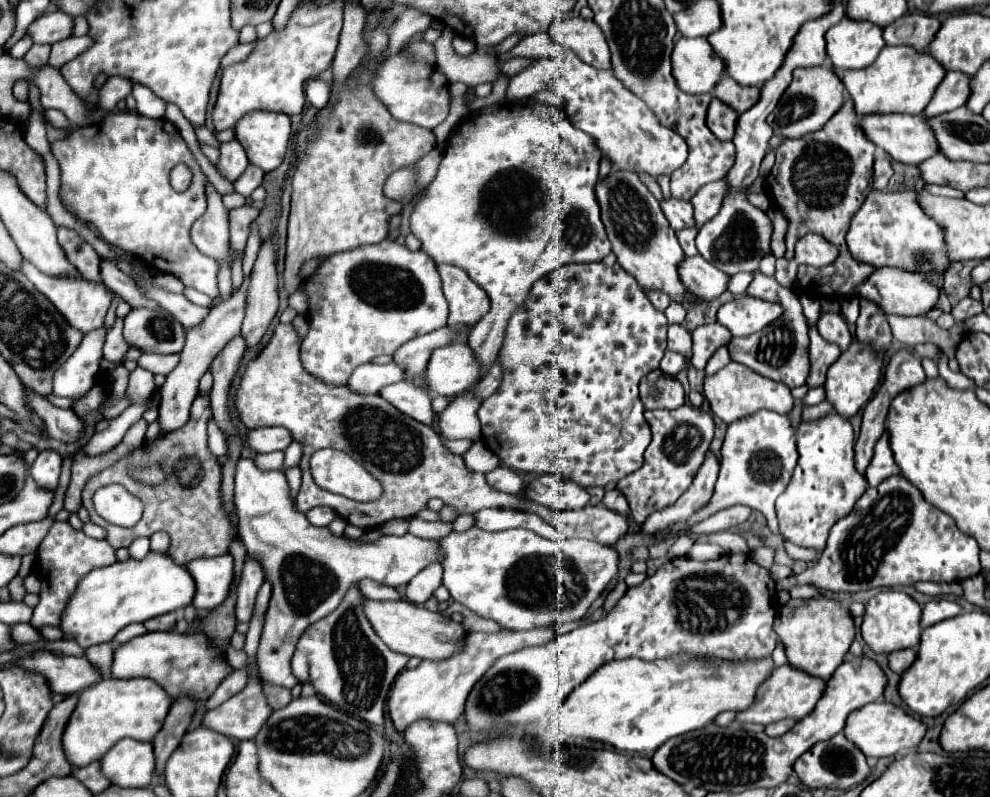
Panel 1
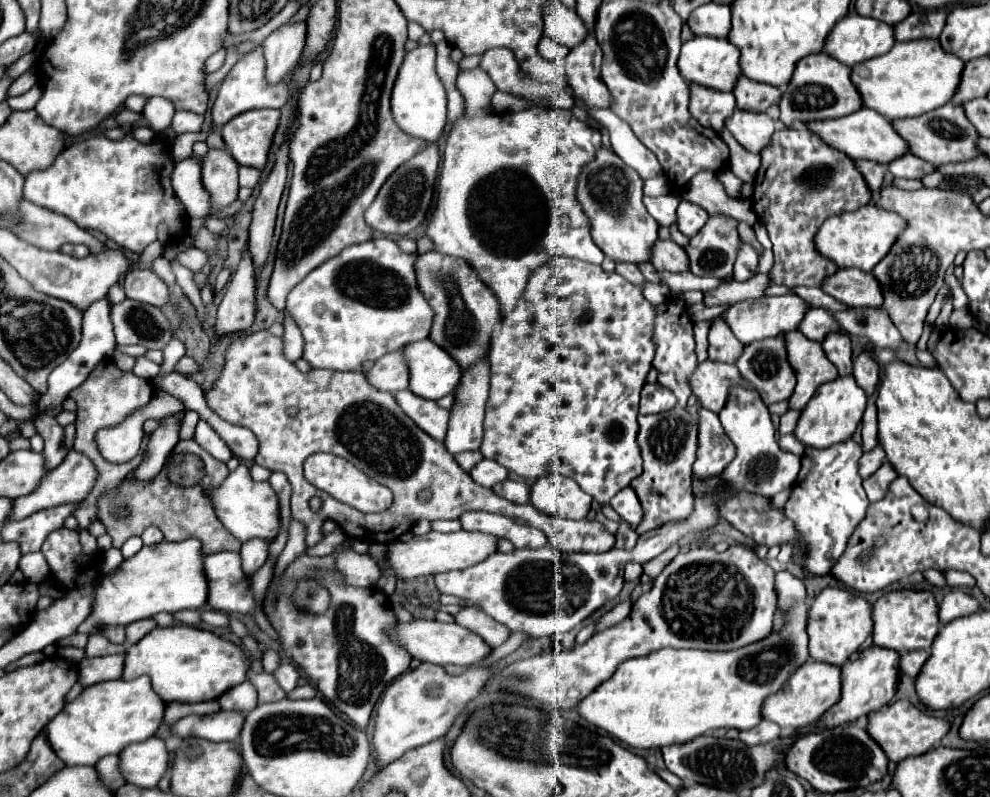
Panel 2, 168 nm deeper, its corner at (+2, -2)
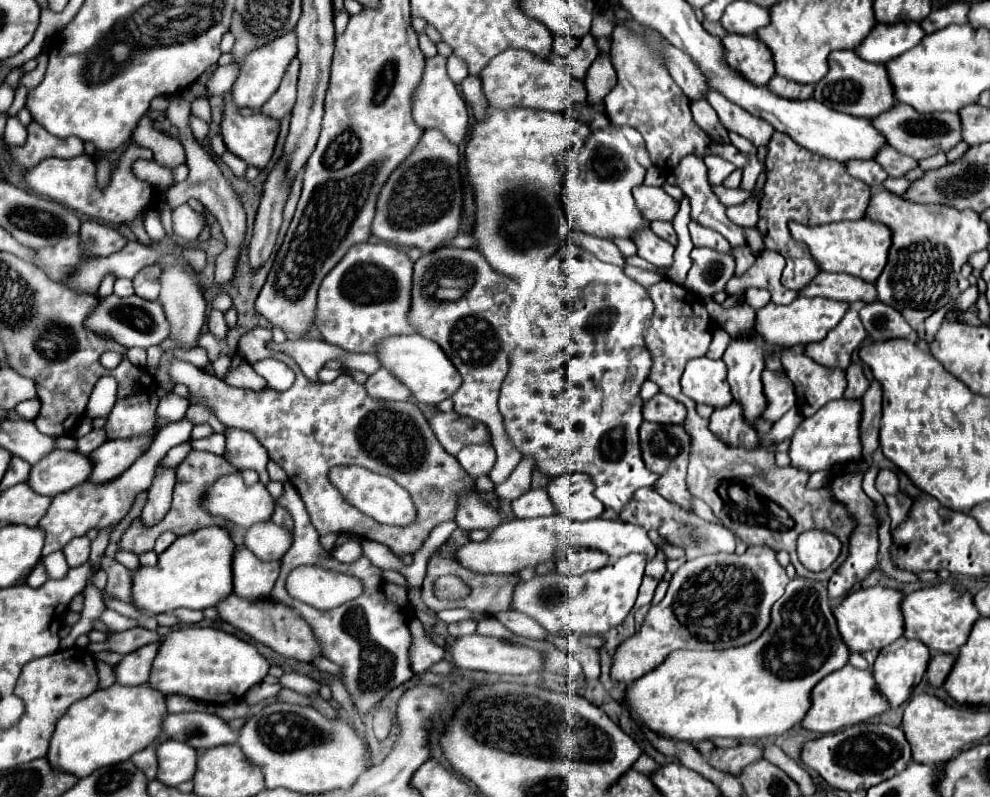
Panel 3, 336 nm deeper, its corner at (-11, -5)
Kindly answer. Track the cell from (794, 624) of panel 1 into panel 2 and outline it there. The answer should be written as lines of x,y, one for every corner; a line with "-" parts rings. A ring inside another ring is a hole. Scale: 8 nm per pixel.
826,588
822,590
808,612
808,626
806,632
810,636
808,652
812,660
824,664
838,664
842,666
852,652
860,648
860,644
872,634
872,618
870,618
870,604
852,594
850,590
842,588

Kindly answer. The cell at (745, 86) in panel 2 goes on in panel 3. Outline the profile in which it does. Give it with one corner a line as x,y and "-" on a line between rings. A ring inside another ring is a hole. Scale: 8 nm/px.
775,75
767,87
775,91
775,95
785,97
785,99
811,99
813,89
815,89
813,85
801,85
791,79
783,79
781,75

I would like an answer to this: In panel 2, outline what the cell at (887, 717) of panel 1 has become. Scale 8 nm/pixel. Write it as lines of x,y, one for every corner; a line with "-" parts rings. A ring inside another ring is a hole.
898,700
866,716
866,732
870,732
870,738
878,742
878,746
886,752
886,756
892,762
900,762
908,756
918,756
918,754
928,752
930,748
936,748
942,736
948,732
948,728
950,724
946,720
920,712
908,700

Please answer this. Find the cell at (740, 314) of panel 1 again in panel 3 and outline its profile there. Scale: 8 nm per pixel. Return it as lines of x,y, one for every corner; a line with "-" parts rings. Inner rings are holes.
795,299
789,305
775,305
769,303
763,309
757,311
755,327
757,331
767,339
769,345
807,345
811,341
823,341
825,335
839,325
843,315
849,311
849,303
843,301
833,301
833,299

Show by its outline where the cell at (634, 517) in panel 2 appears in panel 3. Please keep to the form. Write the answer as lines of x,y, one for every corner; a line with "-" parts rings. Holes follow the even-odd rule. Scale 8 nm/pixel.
651,487
635,491
635,495
627,503
627,507
623,507
623,511
619,513
619,519
623,523
641,525
647,531
659,529
659,535
665,537
671,545
681,547
685,551
687,559
695,559
695,557
701,557
701,555
707,555
707,553
721,553
721,551
723,553
733,553
735,551
735,537
729,533
729,529
725,529
719,523
711,523
711,521
699,519
689,509
679,507
677,503
671,503
671,501
663,499

